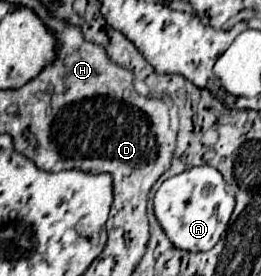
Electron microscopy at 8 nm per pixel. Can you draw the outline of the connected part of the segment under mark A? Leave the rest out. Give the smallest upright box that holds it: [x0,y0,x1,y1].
[154,166,234,252]

